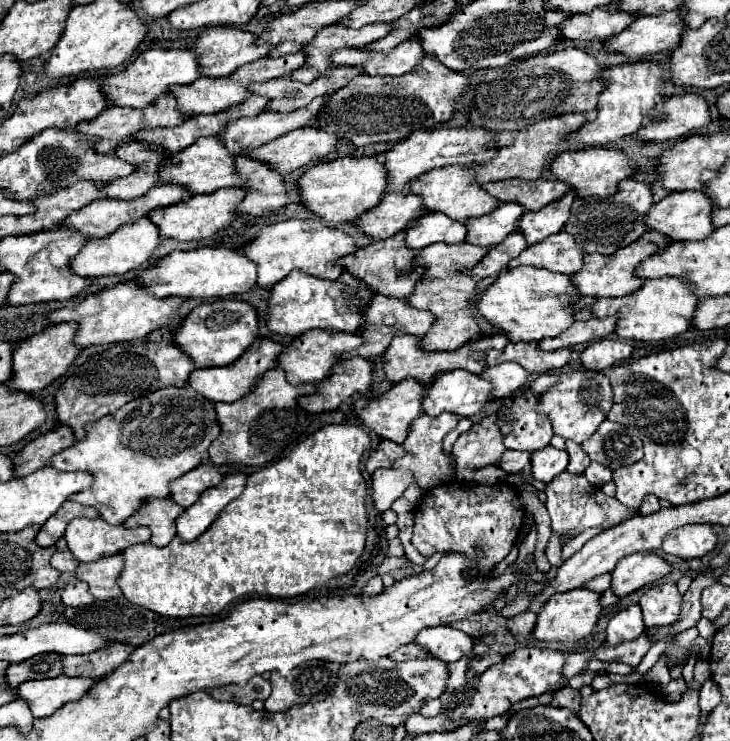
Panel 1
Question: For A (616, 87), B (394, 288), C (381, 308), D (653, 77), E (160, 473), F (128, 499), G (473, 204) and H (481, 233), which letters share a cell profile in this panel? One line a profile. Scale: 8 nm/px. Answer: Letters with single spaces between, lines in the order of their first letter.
A D
B
C
E F
G
H

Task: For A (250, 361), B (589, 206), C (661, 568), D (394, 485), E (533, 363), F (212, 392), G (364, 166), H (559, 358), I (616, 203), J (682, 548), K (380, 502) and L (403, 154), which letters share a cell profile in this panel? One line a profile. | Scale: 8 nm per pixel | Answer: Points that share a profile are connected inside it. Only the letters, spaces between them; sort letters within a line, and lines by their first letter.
A F
B I
C
D K
E H
G
J
L

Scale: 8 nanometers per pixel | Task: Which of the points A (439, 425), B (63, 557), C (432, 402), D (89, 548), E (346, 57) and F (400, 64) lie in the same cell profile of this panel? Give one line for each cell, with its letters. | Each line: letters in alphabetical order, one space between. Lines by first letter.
A
B
C
D
E F

